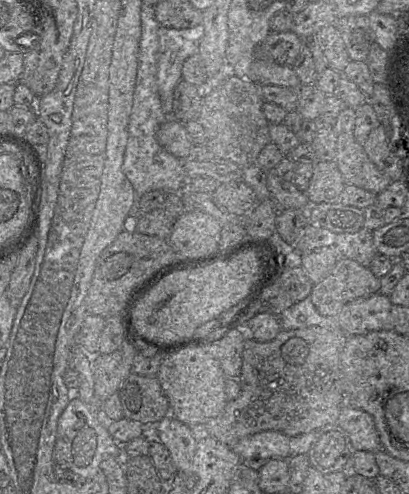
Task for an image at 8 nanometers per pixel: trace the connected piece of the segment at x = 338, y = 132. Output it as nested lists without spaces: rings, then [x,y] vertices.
[[[345,107],[335,120],[335,162],[346,185],[379,194],[392,180],[370,160],[364,147],[355,139],[355,120],[355,109],[351,107]]]

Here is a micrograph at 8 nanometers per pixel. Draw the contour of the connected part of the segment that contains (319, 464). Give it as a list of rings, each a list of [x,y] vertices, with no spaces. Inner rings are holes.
[[[337,424],[310,432],[315,432],[315,441],[307,453],[310,466],[323,475],[342,471],[355,452],[349,434]]]

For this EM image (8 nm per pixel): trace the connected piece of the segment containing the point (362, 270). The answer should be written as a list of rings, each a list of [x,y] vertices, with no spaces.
[[[341,257],[319,283],[314,284],[310,298],[323,316],[337,316],[349,302],[379,293],[380,279],[369,267]]]

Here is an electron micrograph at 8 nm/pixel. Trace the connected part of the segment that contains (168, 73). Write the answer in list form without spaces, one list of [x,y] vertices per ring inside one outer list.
[[[199,24],[193,28],[174,29],[159,25],[156,83],[163,111],[173,116],[173,97],[182,80],[184,61],[198,54],[204,28]]]

